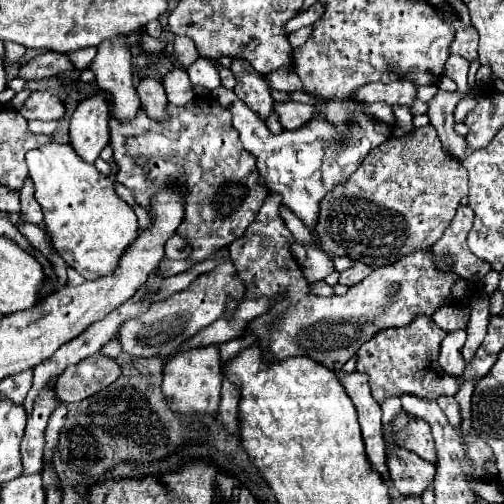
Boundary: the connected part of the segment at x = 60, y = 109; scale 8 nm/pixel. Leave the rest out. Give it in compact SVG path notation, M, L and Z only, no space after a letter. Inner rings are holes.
M33 91L31 97L25 101L25 105L19 109L19 113L27 119L39 119L39 121L53 121L53 119L61 119L65 113L63 103L59 101L59 97L51 95L49 91Z

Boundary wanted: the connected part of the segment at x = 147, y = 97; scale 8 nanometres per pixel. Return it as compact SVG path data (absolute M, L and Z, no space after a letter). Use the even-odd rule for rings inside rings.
M145 77L139 81L139 85L135 89L137 89L137 95L139 95L141 105L145 107L147 115L157 121L163 121L163 117L167 117L167 113L165 113L167 95L165 95L163 83L153 81L153 77Z

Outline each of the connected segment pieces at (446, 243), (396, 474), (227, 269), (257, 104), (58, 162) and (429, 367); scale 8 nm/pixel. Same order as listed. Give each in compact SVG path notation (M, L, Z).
M461 205L443 237L431 247L431 253L439 271L455 273L463 279L477 283L491 271L491 265L487 265L487 261L477 259L469 251L467 233L471 225L473 225L473 211L467 205Z
M411 451L387 455L387 467L393 487L403 497L419 497L435 481L435 465Z
M231 259L223 261L221 265L217 265L217 269L199 275L191 283L191 287L167 297L165 301L153 303L143 317L125 321L119 329L121 349L133 357L155 357L155 355L167 357L175 349L179 349L179 345L187 341L187 337L193 337L195 333L199 333L199 329L215 323L223 315L227 297L241 299L243 293L245 293L243 281L239 281L239 277L235 275Z
M237 57L231 63L231 71L237 79L237 85L233 89L235 95L245 101L253 111L257 111L259 117L265 121L267 115L273 111L273 99L263 75L251 75L251 65L247 65L247 61L239 61Z
M57 141L33 149L25 159L35 183L35 199L45 215L45 233L51 237L55 251L89 281L113 273L139 229L133 209L113 193L113 181L101 175L95 165L85 163L71 145Z
M419 315L415 317L415 321L411 321L411 325L399 327L399 329L383 329L383 333L375 333L371 341L363 343L357 353L357 369L369 375L369 385L375 401L383 403L385 397L393 397L393 395L397 397L401 393L415 393L417 397L427 397L427 399L437 399L439 395L455 395L459 381L455 377L449 377L437 363L439 345L443 337L445 337L445 331L439 329L431 317Z

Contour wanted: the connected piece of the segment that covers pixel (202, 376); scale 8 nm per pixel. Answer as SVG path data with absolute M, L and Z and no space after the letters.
M207 345L207 349L183 349L175 357L167 357L163 365L163 395L169 407L181 415L191 413L217 413L221 397L221 361L219 347Z

